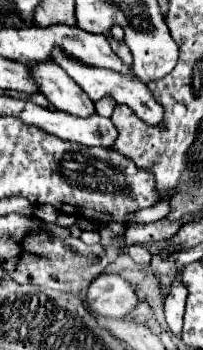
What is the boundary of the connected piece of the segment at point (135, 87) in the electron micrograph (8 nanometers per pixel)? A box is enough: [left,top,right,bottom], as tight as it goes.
[51,48,163,126]

